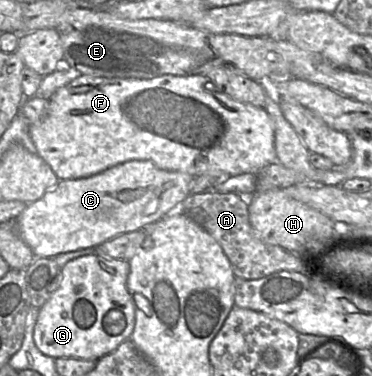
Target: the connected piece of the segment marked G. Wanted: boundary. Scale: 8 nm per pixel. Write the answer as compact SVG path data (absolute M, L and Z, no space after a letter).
M97 253L70 260L62 268L62 282L39 309L34 343L43 354L58 358L99 360L131 338L136 313L127 288L130 264Z

